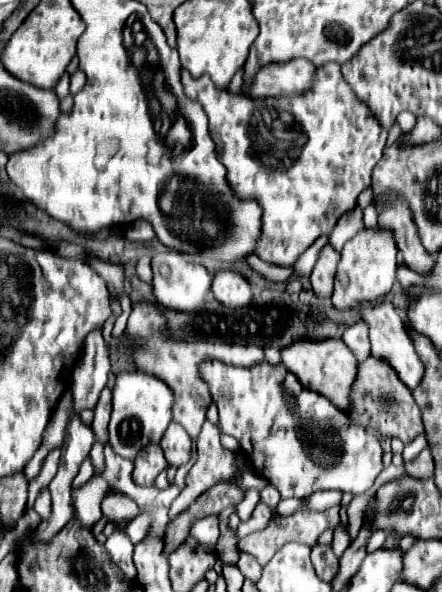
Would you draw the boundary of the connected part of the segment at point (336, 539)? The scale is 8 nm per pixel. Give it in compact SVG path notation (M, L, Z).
M339 525L337 529L335 529L335 535L333 535L333 543L331 543L331 547L333 547L333 553L337 555L337 557L341 557L341 553L349 547L349 535L347 535L347 525Z

